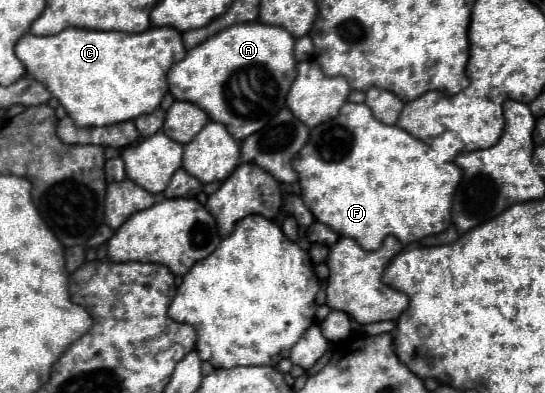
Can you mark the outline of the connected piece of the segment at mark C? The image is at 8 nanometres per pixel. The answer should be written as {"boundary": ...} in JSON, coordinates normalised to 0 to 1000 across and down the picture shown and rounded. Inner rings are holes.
{"boundary":[[[312,66],[272,71],[257,87],[121,71],[99,92],[44,87],[29,112],[29,142],[40,153],[51,188],[77,209],[95,234],[95,244],[110,254],[125,295],[143,321],[172,326],[246,305],[261,290],[279,290],[294,270],[301,239],[308,234],[305,188],[312,168],[341,142],[341,122],[334,107],[334,87]]]}

